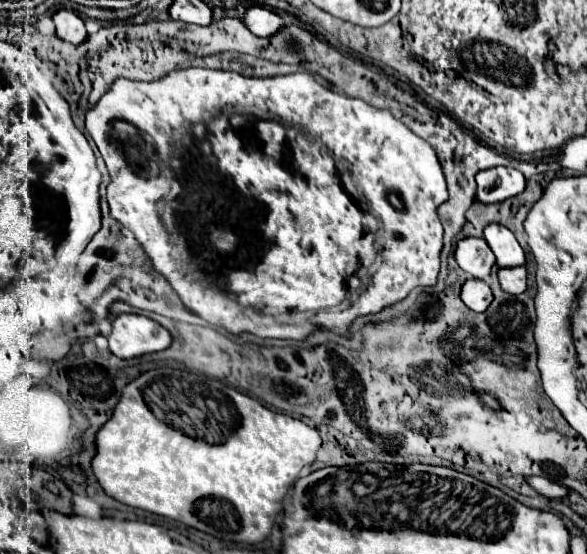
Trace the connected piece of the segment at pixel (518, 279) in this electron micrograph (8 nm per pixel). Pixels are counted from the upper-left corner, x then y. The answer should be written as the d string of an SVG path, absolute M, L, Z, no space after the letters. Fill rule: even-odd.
M518 266L518 268L500 268L498 272L502 290L508 294L522 294L528 284L526 284L526 268Z

